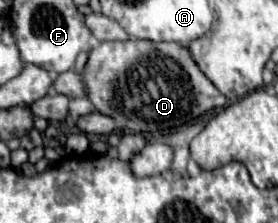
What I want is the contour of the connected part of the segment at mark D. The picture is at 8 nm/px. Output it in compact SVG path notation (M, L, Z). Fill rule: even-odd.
M102 42L90 50L86 62L86 86L88 98L98 112L112 116L120 128L132 132L178 128L184 122L226 104L226 96L200 72L188 50L174 42Z

